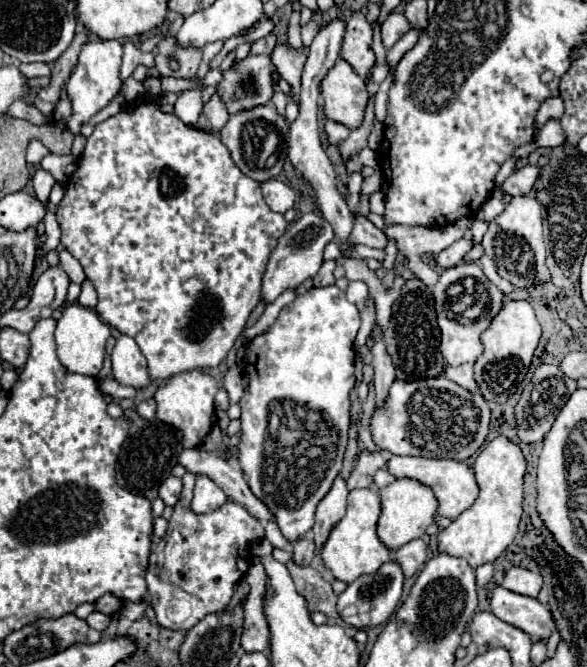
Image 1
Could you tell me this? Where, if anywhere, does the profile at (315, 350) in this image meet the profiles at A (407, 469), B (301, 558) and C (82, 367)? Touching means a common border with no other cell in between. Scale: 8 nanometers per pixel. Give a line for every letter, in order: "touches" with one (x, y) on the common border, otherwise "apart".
A: apart
B: touches (301, 537)
C: apart

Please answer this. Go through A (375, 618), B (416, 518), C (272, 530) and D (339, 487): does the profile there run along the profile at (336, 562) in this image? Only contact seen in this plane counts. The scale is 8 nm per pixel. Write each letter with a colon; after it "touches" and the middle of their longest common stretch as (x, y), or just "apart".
A: touches (371, 573)
B: touches (377, 524)
C: apart
D: touches (335, 524)

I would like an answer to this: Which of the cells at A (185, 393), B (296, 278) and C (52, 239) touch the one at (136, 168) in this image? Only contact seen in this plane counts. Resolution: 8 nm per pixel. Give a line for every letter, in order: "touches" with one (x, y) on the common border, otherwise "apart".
A: touches (187, 371)
B: touches (269, 260)
C: touches (59, 227)

